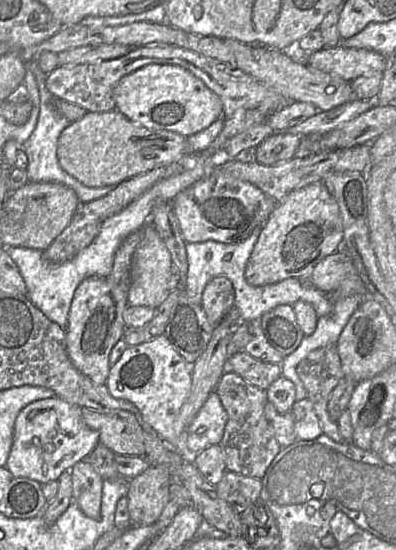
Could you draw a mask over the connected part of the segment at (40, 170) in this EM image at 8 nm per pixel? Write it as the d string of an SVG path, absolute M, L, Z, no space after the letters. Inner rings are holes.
M36 59L26 62L27 68L33 74L39 92L39 114L35 129L29 138L21 146L27 155L28 164L26 167L28 181L31 182L54 182L71 188L78 197L81 204L89 203L102 198L114 187L90 188L67 174L59 165L57 159L57 144L62 131L70 124L69 121L60 115L54 106L57 100L46 87L47 75L40 69Z

